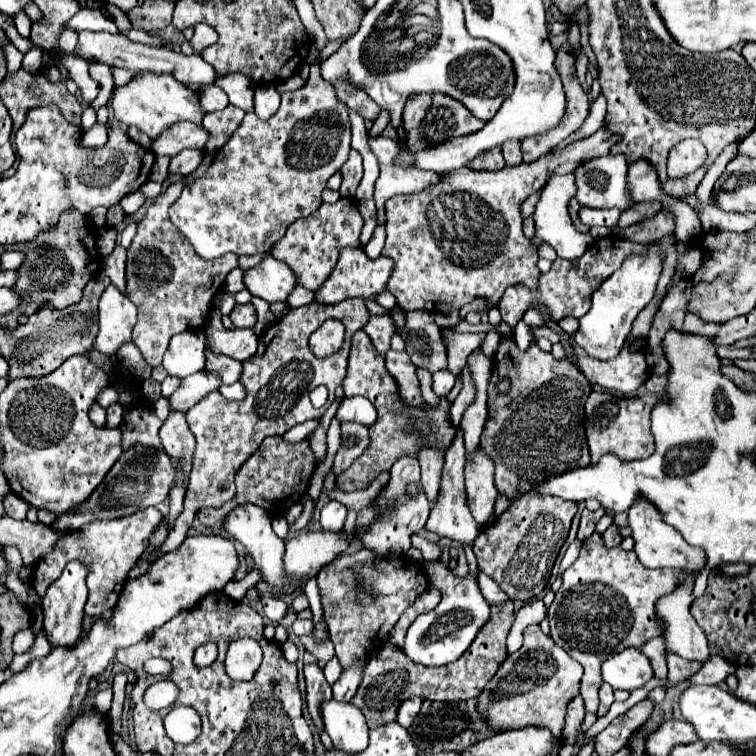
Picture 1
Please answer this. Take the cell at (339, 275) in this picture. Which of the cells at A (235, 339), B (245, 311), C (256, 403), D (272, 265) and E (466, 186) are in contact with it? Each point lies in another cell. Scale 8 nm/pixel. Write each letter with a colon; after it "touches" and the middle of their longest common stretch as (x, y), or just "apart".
A: apart
B: apart
C: touches (340, 301)
D: apart
E: touches (393, 268)

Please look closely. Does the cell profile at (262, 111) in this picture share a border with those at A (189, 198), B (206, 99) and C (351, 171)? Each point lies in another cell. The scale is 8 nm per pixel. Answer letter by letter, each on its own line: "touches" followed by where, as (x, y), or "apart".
A: touches (273, 114)
B: apart
C: apart

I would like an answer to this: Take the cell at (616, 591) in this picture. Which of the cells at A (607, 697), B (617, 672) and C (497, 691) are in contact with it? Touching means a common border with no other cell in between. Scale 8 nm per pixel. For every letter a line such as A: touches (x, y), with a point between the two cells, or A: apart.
A: touches (599, 698)
B: touches (612, 655)
C: touches (571, 657)

